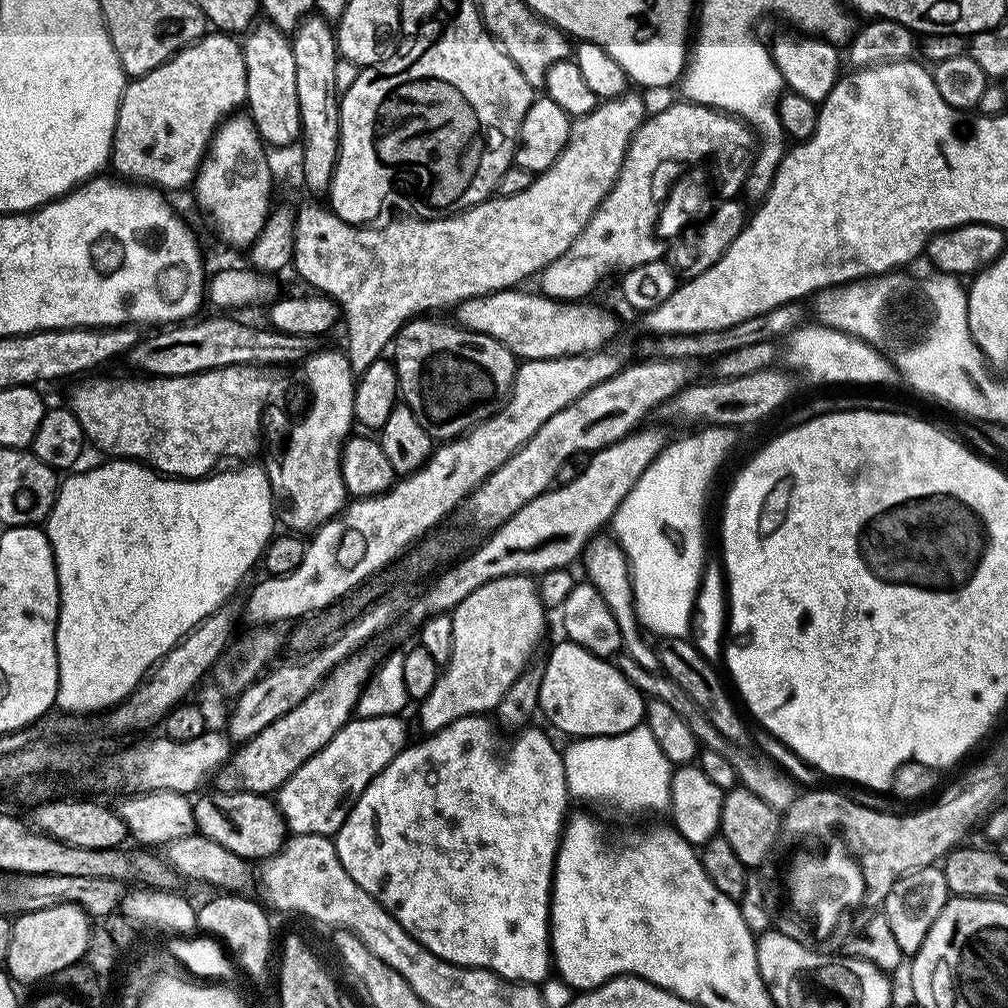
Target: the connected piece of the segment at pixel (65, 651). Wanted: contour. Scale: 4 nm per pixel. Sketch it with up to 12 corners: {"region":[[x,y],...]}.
{"region":[[112,458],[46,521],[64,714],[114,708],[277,527],[256,462]]}

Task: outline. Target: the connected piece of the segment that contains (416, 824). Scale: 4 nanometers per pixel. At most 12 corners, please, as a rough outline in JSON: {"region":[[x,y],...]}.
{"region":[[463,716],[334,839],[451,964],[539,985],[561,749]]}

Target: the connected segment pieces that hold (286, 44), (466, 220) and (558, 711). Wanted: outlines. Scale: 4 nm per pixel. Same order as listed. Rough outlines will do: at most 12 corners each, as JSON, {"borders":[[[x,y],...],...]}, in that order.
{"borders":[[[256,22],[242,40],[247,115],[265,145],[301,139],[294,50]],[[575,117],[519,194],[450,216],[296,214],[292,264],[336,301],[359,374],[400,327],[566,254],[646,119]],[[561,639],[539,711],[568,738],[641,727],[646,696]]]}

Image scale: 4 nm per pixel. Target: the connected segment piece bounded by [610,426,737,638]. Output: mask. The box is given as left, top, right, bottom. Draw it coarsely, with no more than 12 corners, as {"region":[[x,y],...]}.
{"region":[[737,436],[673,444],[611,535],[637,621],[689,635],[706,567],[704,499]]}

